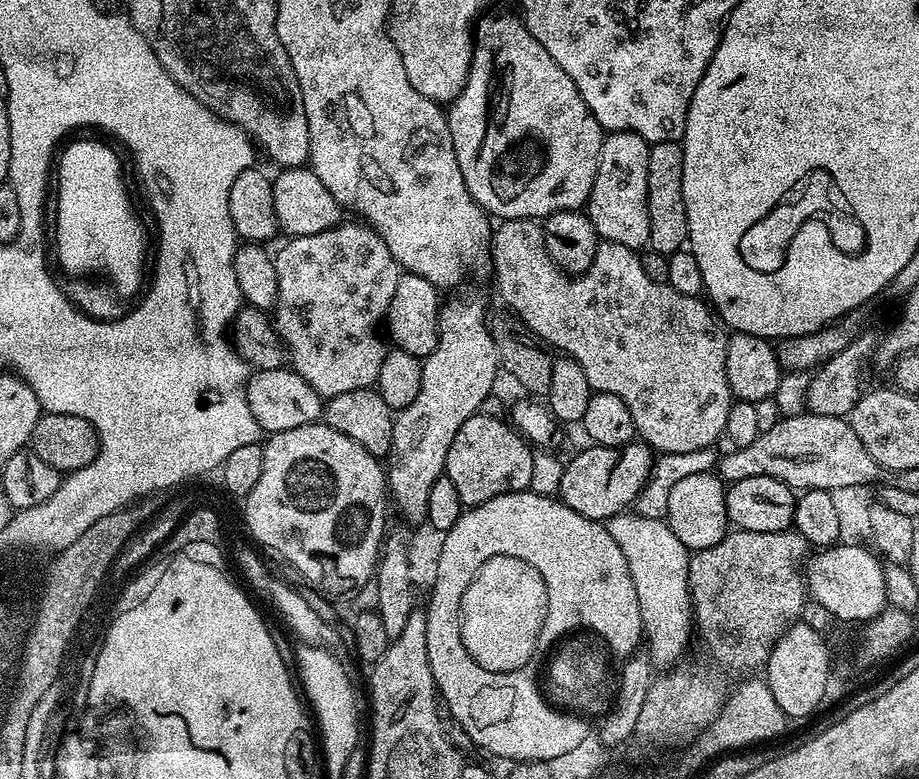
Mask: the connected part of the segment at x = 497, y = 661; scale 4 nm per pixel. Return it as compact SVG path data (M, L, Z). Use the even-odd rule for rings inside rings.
M493 554L482 558L482 563L474 566L472 576L461 592L461 601L455 607L455 620L458 634L462 634L461 645L465 653L476 665L488 674L488 668L502 670L514 668L528 656L532 648L532 640L542 616L545 599L550 594L550 589L536 576L534 570L528 569L528 564L521 557L514 554Z

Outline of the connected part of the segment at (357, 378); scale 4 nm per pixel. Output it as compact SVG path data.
M341 222L330 230L322 230L322 234L293 236L287 241L289 244L280 253L277 251L274 256L276 273L278 274L278 294L274 305L276 330L280 333L280 339L284 341L286 356L290 361L292 371L297 372L302 378L306 378L306 382L310 382L310 386L314 386L314 390L322 398L346 394L346 390L362 390L375 385L378 370L382 370L382 358L386 351L386 340L382 335L382 325L385 323L388 314L390 298L394 298L394 289L398 287L398 278L402 275L399 262L394 258L394 254L390 254L386 242L382 242L380 235L370 226L365 226L360 222L355 223Z

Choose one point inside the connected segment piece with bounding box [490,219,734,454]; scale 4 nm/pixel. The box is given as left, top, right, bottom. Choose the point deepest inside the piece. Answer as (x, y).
(663, 353)

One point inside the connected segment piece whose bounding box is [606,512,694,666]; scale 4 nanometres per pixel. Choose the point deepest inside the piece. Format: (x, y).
(658, 562)

